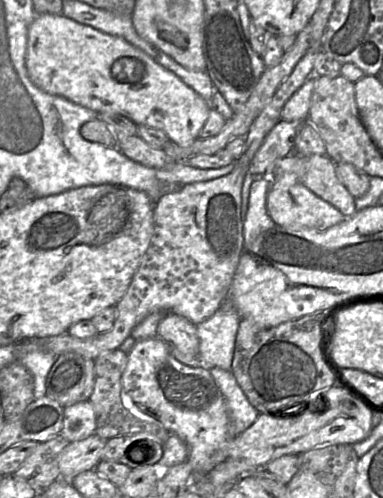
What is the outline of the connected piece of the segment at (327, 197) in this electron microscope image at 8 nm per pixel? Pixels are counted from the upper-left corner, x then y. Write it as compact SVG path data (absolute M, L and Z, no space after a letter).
M312 155L306 158L307 172L300 182L315 195L337 208L349 218L356 213L355 198L341 183L336 173L336 164L327 155Z

